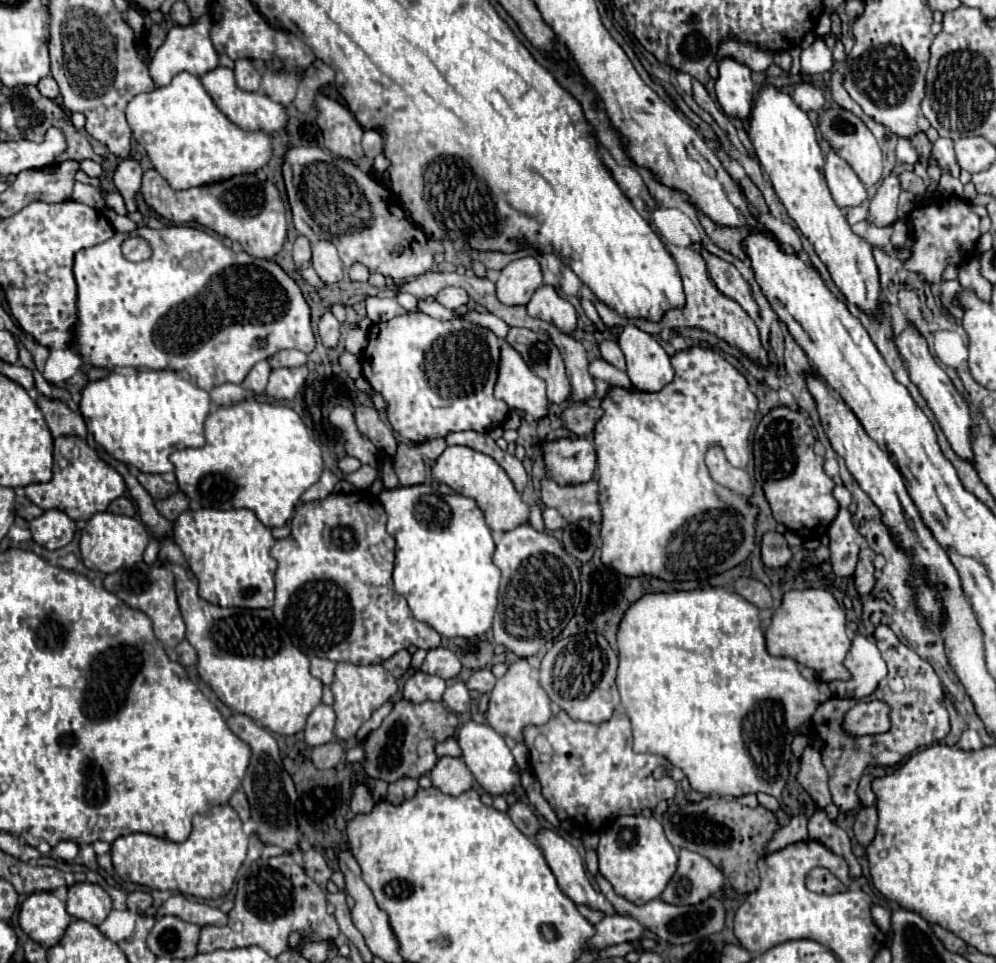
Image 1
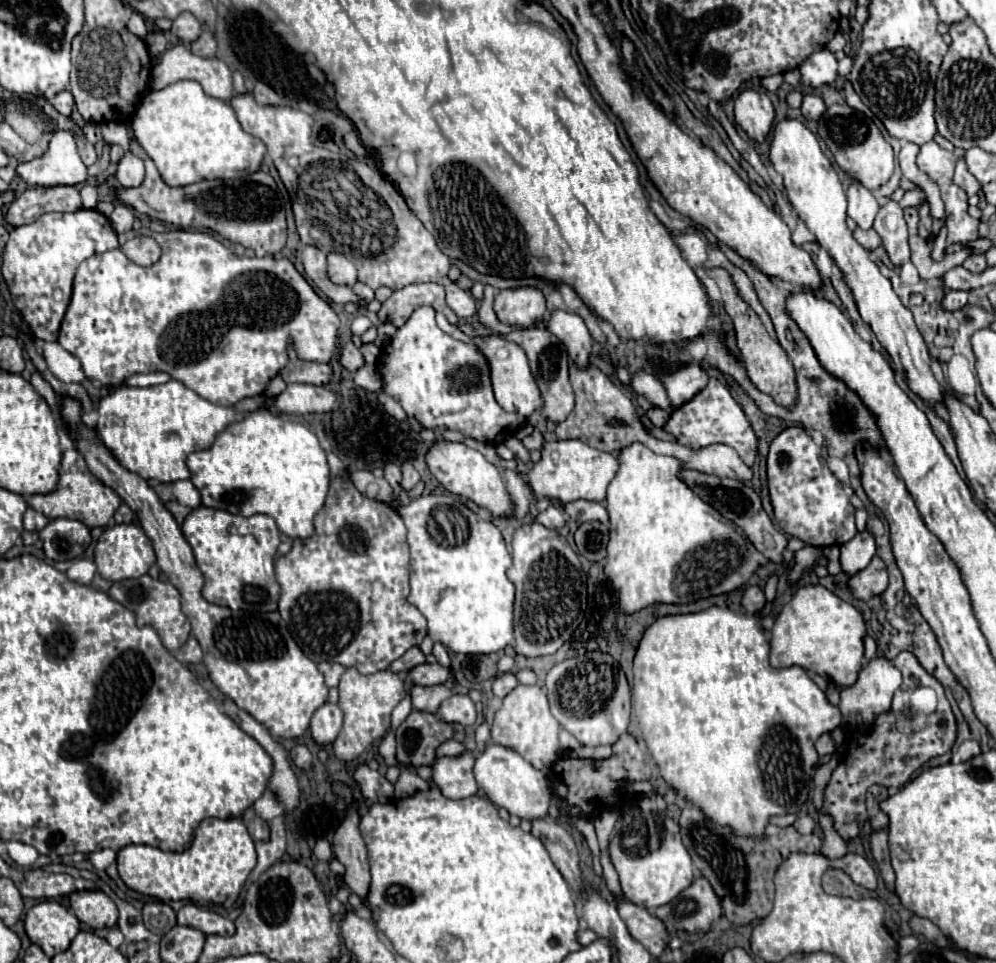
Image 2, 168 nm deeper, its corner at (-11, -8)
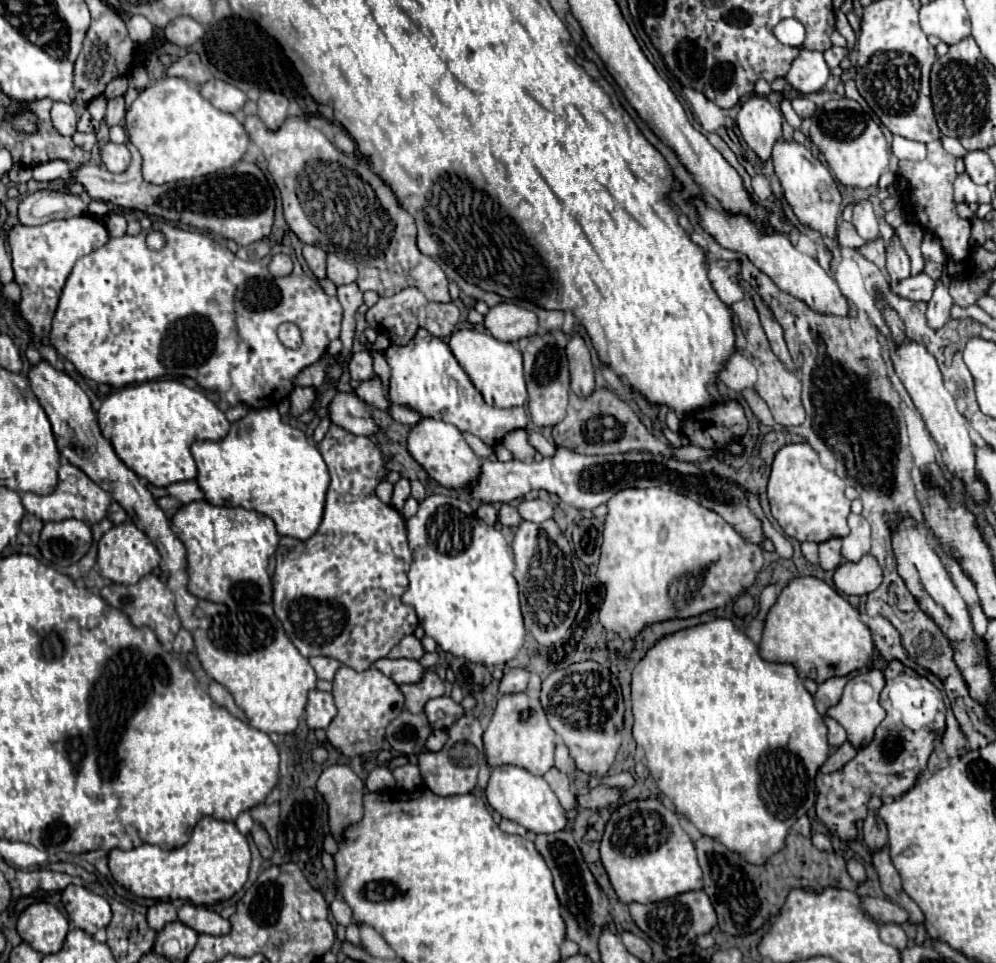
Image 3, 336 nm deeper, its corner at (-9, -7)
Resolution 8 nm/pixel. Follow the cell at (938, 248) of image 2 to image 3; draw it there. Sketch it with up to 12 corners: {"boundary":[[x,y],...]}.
{"boundary":[[902,136],[892,138],[896,158],[924,160],[926,146]]}

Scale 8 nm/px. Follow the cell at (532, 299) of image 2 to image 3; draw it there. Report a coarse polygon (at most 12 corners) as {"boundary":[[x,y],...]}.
{"boundary":[[504,302],[484,326],[496,340],[516,344],[536,334],[534,312]]}

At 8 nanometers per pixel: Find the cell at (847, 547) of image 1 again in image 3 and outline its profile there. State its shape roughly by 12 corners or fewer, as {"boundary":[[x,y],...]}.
{"boundary":[[862,514],[848,516],[850,534],[842,556],[858,562],[870,552],[870,526]]}

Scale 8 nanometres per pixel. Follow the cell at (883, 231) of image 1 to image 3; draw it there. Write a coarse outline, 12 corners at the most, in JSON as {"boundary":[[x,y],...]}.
{"boundary":[[838,222],[836,244],[860,248],[866,244],[850,222]]}

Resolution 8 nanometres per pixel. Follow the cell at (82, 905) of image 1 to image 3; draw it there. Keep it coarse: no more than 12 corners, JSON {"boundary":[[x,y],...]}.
{"boundary":[[70,884],[62,904],[72,924],[88,934],[112,918],[106,898]]}

